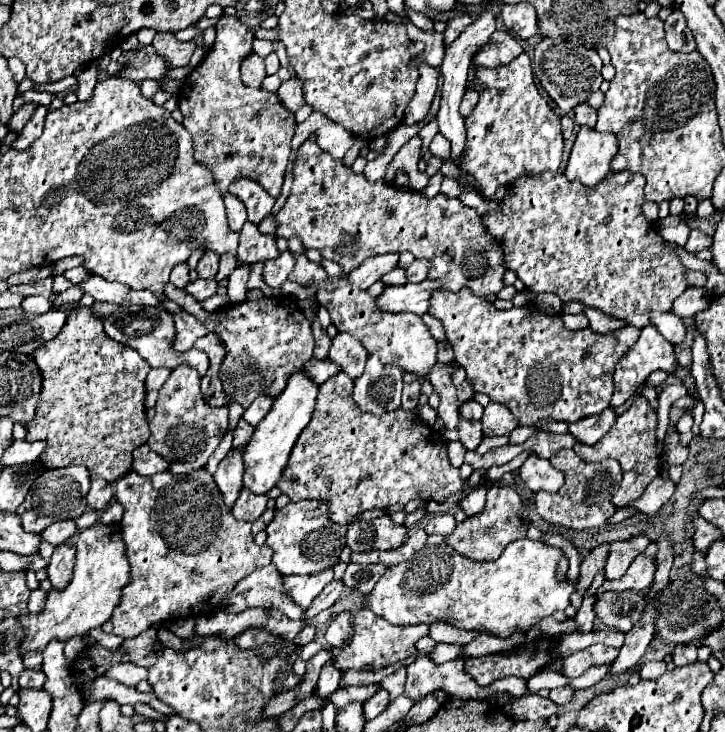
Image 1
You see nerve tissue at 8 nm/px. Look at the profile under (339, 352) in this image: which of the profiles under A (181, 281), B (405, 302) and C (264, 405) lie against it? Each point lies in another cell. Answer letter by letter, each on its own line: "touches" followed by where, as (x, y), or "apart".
A: apart
B: apart
C: apart

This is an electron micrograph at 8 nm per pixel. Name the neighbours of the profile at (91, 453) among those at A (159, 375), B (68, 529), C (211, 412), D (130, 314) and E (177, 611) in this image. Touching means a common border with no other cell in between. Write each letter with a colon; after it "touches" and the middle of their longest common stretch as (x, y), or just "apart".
A: touches (145, 379)
B: apart
C: touches (148, 432)
D: touches (119, 341)
E: touches (122, 476)

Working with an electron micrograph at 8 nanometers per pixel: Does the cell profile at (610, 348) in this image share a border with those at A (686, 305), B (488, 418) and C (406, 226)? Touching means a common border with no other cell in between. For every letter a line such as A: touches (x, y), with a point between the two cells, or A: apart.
A: apart
B: touches (507, 408)
C: touches (464, 289)

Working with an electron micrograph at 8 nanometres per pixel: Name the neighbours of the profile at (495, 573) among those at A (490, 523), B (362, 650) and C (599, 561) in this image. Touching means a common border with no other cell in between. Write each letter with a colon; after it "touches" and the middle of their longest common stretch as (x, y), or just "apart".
A: touches (481, 560)
B: touches (390, 622)
C: touches (573, 592)

